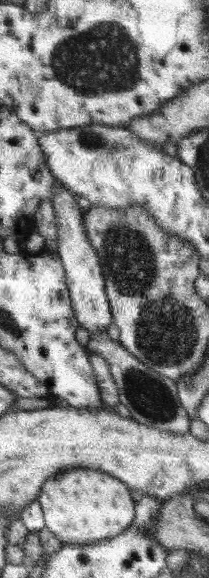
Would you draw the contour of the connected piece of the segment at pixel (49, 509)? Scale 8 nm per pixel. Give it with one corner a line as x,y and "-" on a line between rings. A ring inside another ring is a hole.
82,467
61,472
45,481
37,500
45,528
62,544
88,545
110,540
134,522
134,501
129,487
100,470

